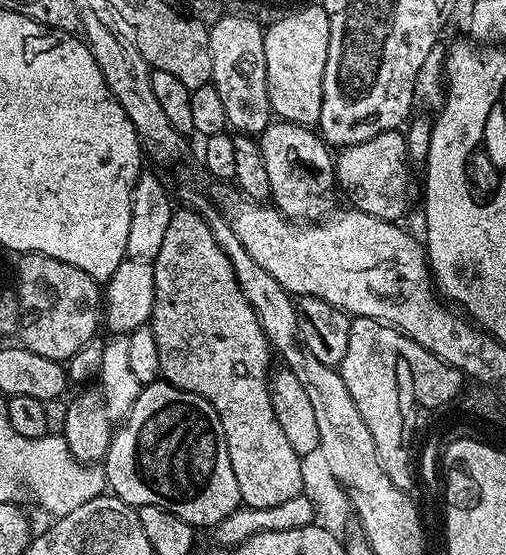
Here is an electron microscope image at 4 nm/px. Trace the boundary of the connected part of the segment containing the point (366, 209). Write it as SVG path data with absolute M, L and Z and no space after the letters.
M400 129L382 131L372 139L345 145L335 154L336 183L341 194L349 197L351 208L383 221L399 222L408 205L408 188L412 177L408 174L408 144Z

